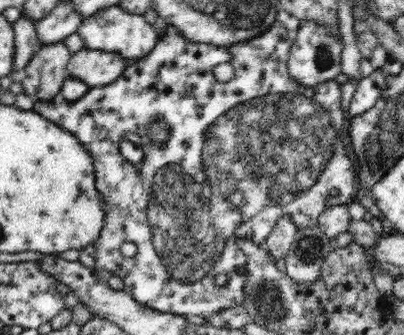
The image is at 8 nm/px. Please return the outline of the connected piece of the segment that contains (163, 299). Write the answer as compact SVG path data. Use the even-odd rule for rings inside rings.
M276 21L266 31L262 31L261 35L229 47L218 47L212 44L200 44L186 40L182 33L173 26L164 25L164 33L165 35L162 37L158 35L156 46L148 55L143 59L128 62L126 69L116 81L110 82L108 85L102 85L102 87L90 88L80 99L74 101L66 101L59 96L53 96L52 99L37 99L33 103L34 107L31 111L58 125L58 128L74 134L74 137L78 138L78 142L84 146L84 150L92 160L94 176L96 176L94 184L96 184L96 189L104 200L104 225L100 229L98 239L93 243L95 268L106 275L117 273L124 282L124 290L128 293L128 296L147 308L184 317L197 315L200 318L208 319L225 309L245 305L243 289L247 284L247 274L244 269L248 258L239 249L238 240L250 240L258 246L264 246L268 235L275 228L276 222L284 216L290 216L290 222L296 226L296 230L316 226L318 218L326 209L334 206L347 206L355 200L357 187L359 186L358 169L354 166L343 146L339 130L342 129L344 121L346 121L346 112L342 108L340 83L330 79L330 81L324 81L324 83L314 85L314 87L306 87L290 75L287 61L295 41L294 32L290 32L289 29L282 26L282 23ZM220 63L230 63L234 68L234 77L226 83L218 83L218 79L212 73L214 67L220 65ZM128 131L134 131L142 138L143 159L138 164L128 162L120 154L118 146L122 137L124 137L124 133ZM126 241L136 244L138 252L134 257L124 257L120 253L120 247ZM222 274L227 276L227 281L225 284L219 285L216 283L216 278Z

